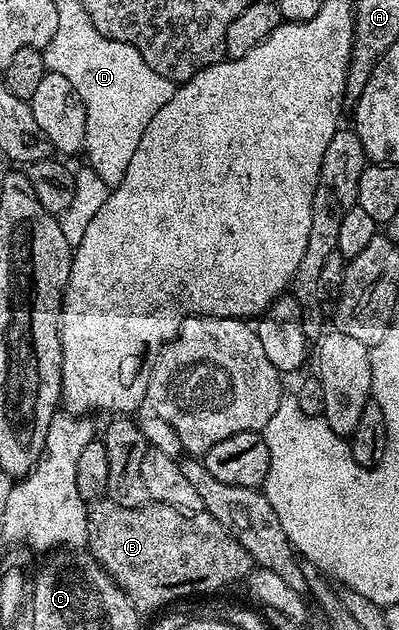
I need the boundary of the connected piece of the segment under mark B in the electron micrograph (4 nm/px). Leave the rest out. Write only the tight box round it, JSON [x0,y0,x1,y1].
[86,498,253,614]

